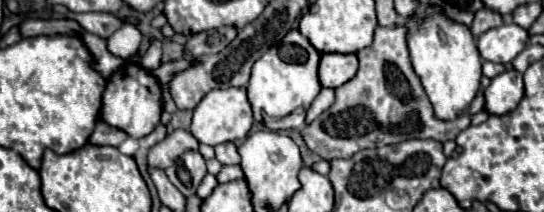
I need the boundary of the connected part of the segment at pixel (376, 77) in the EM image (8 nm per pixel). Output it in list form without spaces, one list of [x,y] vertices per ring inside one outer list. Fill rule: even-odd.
[[[402,26],[376,28],[374,42],[358,52],[358,74],[346,84],[338,86],[334,104],[310,126],[300,130],[310,150],[324,160],[332,160],[350,158],[364,148],[398,144],[410,138],[430,138],[444,144],[448,140],[456,140],[458,132],[470,126],[468,112],[456,116],[454,120],[438,120],[434,116],[432,104],[412,70],[404,36],[406,30]]]

